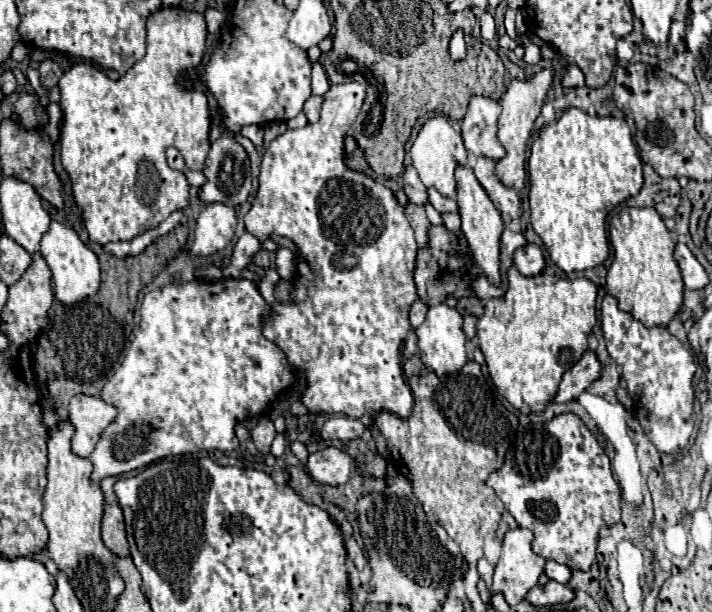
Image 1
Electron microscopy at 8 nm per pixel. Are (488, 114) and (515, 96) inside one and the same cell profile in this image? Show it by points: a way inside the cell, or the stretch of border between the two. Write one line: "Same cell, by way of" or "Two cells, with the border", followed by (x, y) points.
Two cells, with the border (497, 162), (502, 157), (505, 157), (506, 154), (506, 150), (502, 147), (497, 136), (498, 119), (501, 115), (500, 101)

